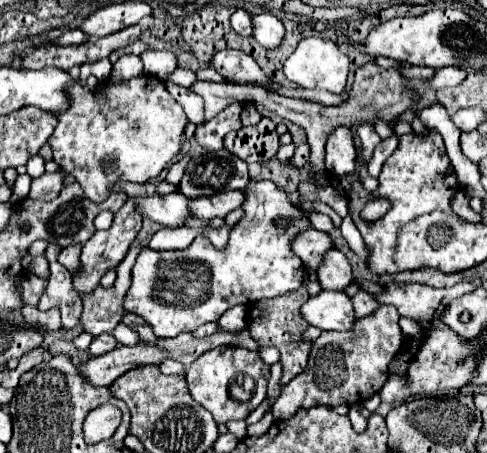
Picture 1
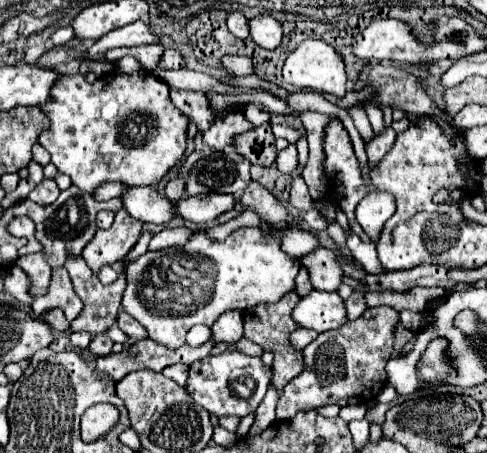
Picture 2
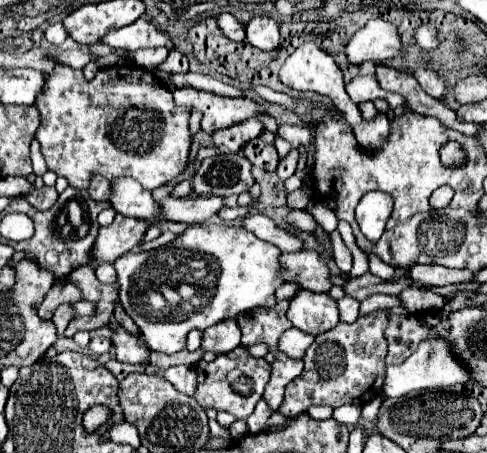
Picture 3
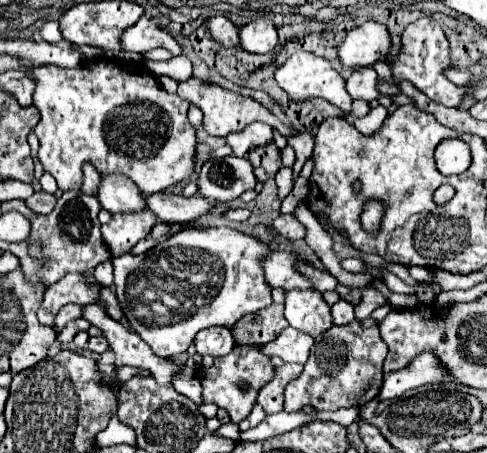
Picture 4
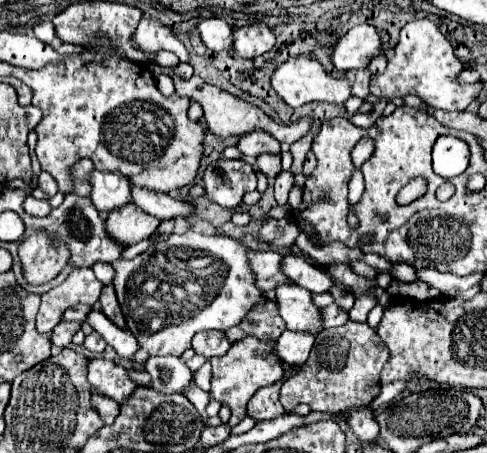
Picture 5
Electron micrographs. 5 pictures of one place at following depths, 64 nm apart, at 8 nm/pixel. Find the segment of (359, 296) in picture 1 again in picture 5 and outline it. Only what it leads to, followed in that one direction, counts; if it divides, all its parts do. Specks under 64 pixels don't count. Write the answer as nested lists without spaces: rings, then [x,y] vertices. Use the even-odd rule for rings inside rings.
[[[330,304],[326,308],[322,308],[320,312],[324,312],[322,316],[322,326],[324,328],[332,328],[332,326],[342,326],[348,322],[348,314],[342,312],[336,304]]]

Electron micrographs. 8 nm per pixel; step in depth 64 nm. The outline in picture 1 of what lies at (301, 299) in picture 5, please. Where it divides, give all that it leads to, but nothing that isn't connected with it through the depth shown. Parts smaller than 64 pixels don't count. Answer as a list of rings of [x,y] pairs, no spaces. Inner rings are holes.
[[[328,290],[310,296],[302,304],[300,316],[308,320],[310,326],[316,326],[320,330],[348,330],[356,322],[350,298],[344,292]]]

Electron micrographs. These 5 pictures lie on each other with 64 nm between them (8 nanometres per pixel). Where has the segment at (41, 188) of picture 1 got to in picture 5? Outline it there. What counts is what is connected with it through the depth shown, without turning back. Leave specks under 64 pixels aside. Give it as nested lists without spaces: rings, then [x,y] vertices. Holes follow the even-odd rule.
[[[28,196],[24,200],[24,212],[30,216],[46,216],[50,212],[50,202],[48,200],[36,200],[34,196]]]

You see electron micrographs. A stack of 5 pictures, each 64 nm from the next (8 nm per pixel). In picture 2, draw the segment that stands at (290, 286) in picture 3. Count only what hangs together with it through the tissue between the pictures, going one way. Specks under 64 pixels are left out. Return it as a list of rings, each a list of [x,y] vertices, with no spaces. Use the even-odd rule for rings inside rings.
[[[299,270],[298,276],[296,276],[296,284],[294,284],[294,292],[300,296],[305,296],[308,292],[313,290],[310,280],[308,280],[308,274],[306,270]]]

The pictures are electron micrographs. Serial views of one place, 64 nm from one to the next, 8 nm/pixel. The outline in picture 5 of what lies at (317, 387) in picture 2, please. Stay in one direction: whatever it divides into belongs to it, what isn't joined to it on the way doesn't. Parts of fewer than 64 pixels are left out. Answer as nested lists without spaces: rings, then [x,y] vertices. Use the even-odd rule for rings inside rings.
[[[348,322],[316,334],[314,348],[300,370],[288,376],[280,388],[280,402],[286,412],[298,404],[308,404],[320,412],[340,412],[346,408],[366,408],[380,394],[380,372],[388,362],[388,348],[368,324]]]

